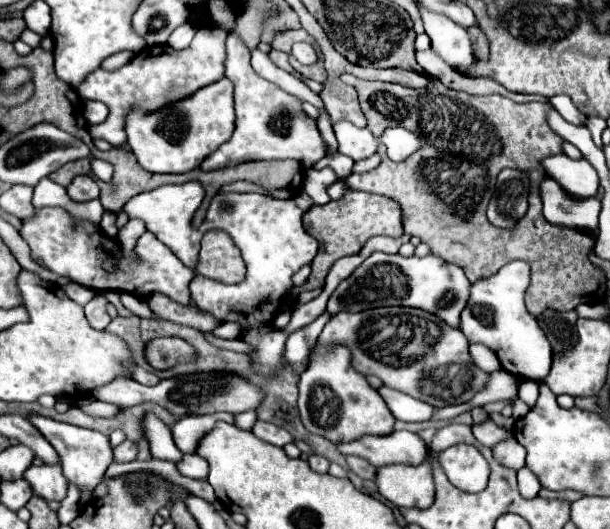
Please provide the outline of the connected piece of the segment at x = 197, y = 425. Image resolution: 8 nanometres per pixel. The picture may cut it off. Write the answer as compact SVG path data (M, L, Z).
M219 412L219 414L209 414L209 416L185 416L179 422L175 422L171 426L171 434L173 440L177 444L177 448L183 454L193 454L195 446L199 442L199 438L211 430L211 426L215 426L217 420L225 420L225 422L235 422L235 418L227 412Z

